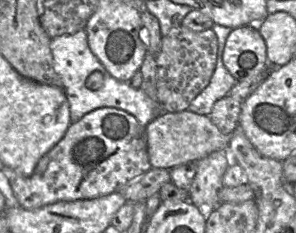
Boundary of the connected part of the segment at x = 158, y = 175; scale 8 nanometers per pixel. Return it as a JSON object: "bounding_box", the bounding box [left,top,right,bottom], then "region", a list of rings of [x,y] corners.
{"bounding_box":[118,167,171,202],"region":[[[152,167],[135,181],[122,186],[118,192],[128,202],[144,202],[159,193],[161,187],[167,182],[171,182],[170,170]]]}

